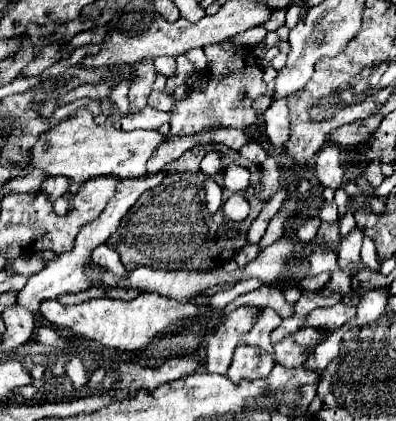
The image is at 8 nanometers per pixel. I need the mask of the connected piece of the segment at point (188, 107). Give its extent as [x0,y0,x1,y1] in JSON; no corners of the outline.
[171,39,267,135]

